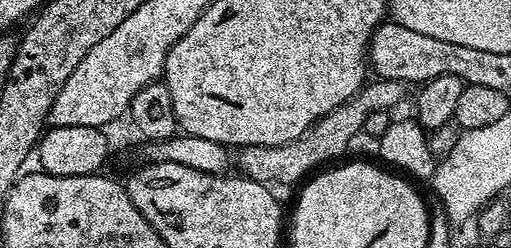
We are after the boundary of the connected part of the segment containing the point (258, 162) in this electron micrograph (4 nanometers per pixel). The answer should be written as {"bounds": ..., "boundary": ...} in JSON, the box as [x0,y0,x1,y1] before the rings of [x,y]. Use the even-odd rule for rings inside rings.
{"bounds":[234,77,406,185],"boundary":[[[376,77],[373,80],[373,83],[372,80],[365,82],[359,93],[350,101],[346,101],[341,107],[335,107],[333,111],[326,113],[321,119],[317,119],[312,127],[306,129],[306,133],[302,133],[302,137],[298,137],[293,143],[250,145],[239,148],[234,155],[235,166],[236,163],[240,166],[239,174],[245,179],[253,179],[265,185],[296,182],[299,184],[301,180],[311,176],[317,169],[335,164],[341,158],[339,155],[351,145],[352,138],[363,132],[366,117],[375,111],[391,112],[392,107],[399,105],[400,98],[406,91],[405,84],[393,79]]]}

